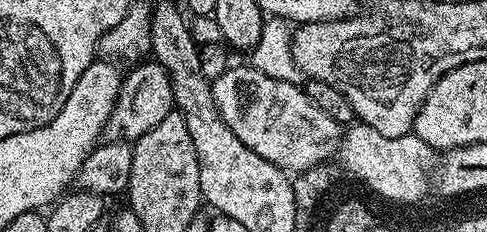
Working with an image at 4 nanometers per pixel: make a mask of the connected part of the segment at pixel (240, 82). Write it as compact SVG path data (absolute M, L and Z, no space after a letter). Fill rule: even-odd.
M231 65L225 73L221 73L221 77L213 80L211 92L225 125L229 125L233 133L237 133L237 141L253 149L257 157L263 157L265 161L277 164L285 172L307 171L310 167L328 162L336 154L341 138L341 124L333 121L329 113L317 109L317 105L309 101L306 90L298 82L290 83L274 79L250 65L244 67Z

